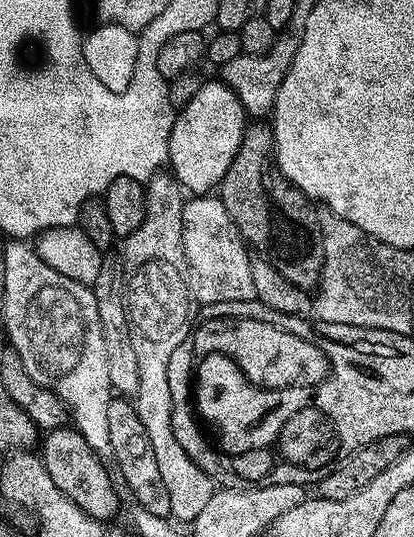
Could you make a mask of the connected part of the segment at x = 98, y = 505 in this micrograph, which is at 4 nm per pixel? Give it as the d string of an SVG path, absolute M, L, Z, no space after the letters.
M73 427L49 430L40 441L40 458L48 475L80 511L99 519L107 519L118 509L118 497L114 494L114 485L106 474L103 458L97 457L84 443L84 435L80 435Z

